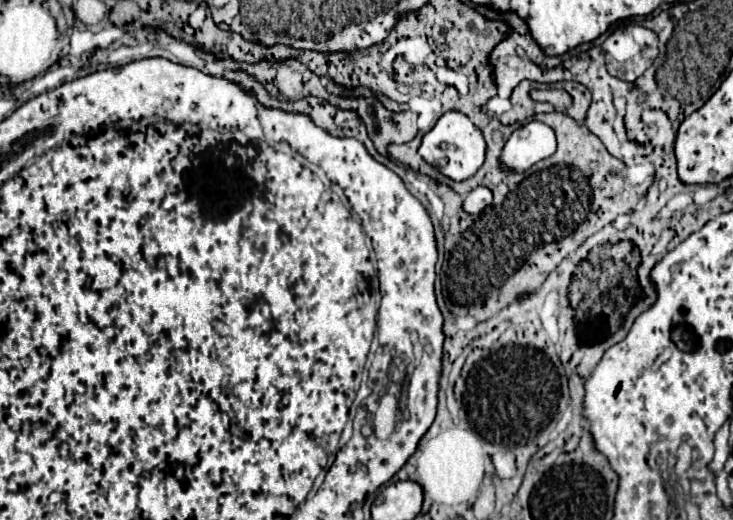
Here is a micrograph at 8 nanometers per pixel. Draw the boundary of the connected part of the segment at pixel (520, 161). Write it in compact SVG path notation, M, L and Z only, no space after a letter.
M530 121L524 127L518 127L508 143L504 145L504 151L500 151L500 167L524 173L534 163L550 157L556 151L556 135L554 131L540 123Z

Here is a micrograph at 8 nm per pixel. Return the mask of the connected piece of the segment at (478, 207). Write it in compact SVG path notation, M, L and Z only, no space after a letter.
M476 187L472 189L462 203L462 209L470 215L478 215L484 207L488 207L492 203L492 191L488 191L486 187Z

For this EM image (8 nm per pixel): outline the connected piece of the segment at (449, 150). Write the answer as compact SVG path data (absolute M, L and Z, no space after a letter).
M450 111L450 113L444 113L436 121L436 125L422 137L418 153L422 155L422 159L428 165L436 167L442 175L446 175L454 181L464 181L464 179L472 177L484 163L486 143L484 143L480 129L466 115L462 115L458 111Z

